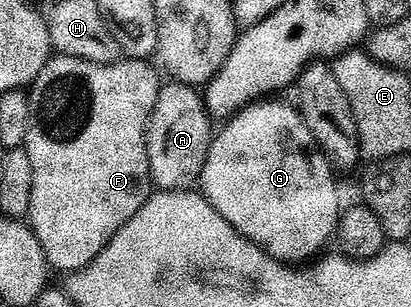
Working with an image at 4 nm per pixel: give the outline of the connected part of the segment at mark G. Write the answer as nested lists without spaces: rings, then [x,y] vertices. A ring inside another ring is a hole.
[[[265,100],[260,104],[246,106],[236,118],[229,119],[225,130],[216,135],[213,140],[213,146],[209,149],[207,156],[207,164],[201,173],[201,181],[199,183],[200,193],[204,194],[205,199],[211,204],[211,208],[215,208],[215,212],[219,212],[219,216],[223,216],[223,220],[227,220],[227,224],[231,224],[231,228],[235,228],[249,242],[262,247],[266,254],[270,254],[272,258],[276,258],[282,264],[297,264],[293,262],[301,262],[304,258],[316,259],[322,253],[321,249],[330,241],[334,241],[337,233],[337,223],[341,221],[343,213],[343,205],[337,199],[337,182],[333,179],[335,173],[334,167],[330,165],[324,154],[315,152],[315,143],[311,132],[307,128],[307,124],[301,119],[300,113],[295,112],[289,106],[280,106],[279,103],[273,102],[277,100]]]

